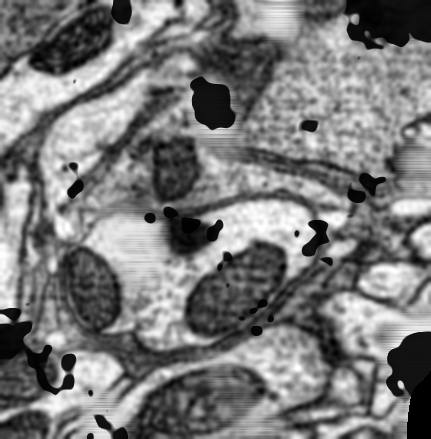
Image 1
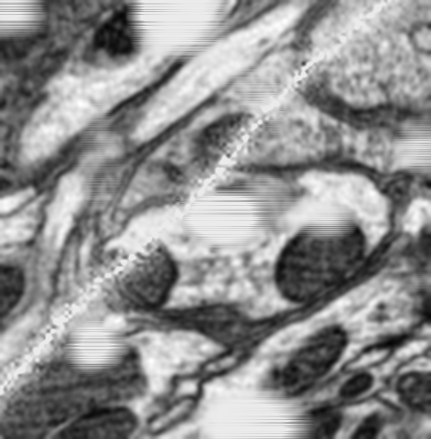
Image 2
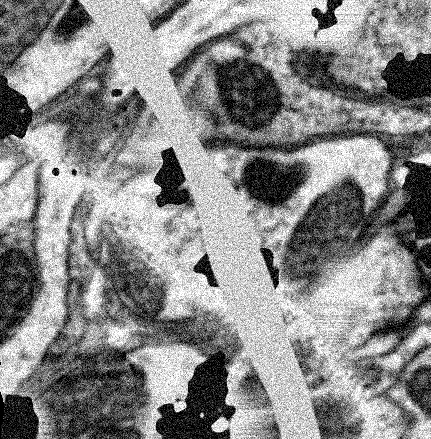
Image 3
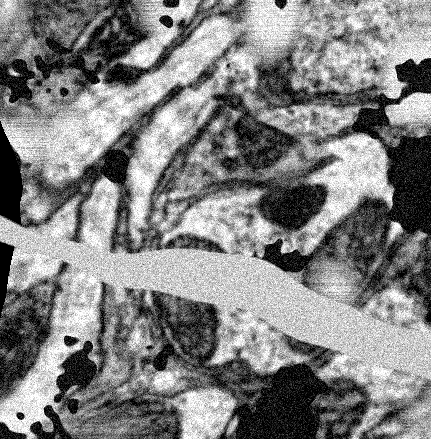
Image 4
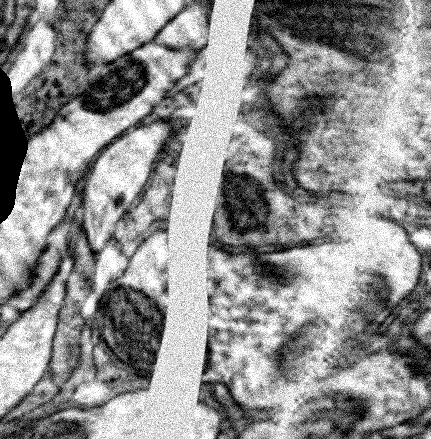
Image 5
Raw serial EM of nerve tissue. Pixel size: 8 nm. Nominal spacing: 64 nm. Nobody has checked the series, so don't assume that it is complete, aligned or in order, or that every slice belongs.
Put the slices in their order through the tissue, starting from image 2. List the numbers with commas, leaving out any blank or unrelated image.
2, 3, 4, 1, 5

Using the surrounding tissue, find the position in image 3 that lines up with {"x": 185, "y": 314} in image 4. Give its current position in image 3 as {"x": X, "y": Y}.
{"x": 137, "y": 263}

